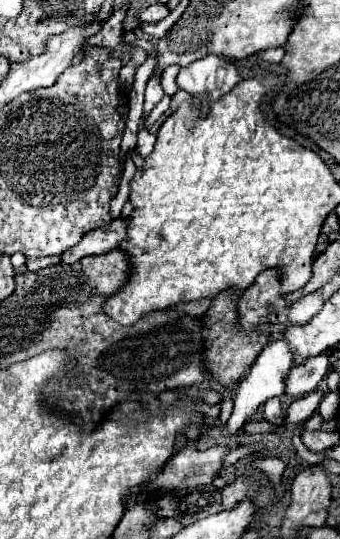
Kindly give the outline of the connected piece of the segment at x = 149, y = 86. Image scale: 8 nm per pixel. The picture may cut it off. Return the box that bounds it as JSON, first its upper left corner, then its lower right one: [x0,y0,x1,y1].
[142,70,165,122]

